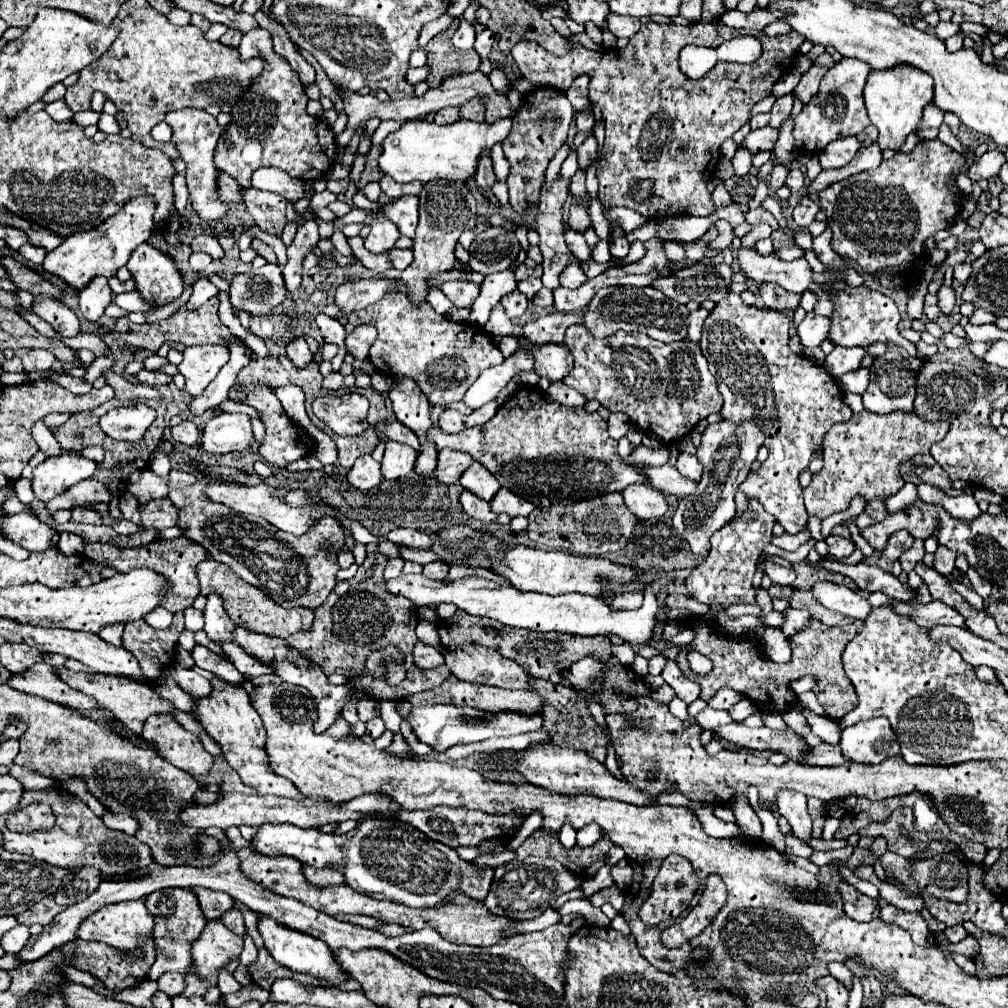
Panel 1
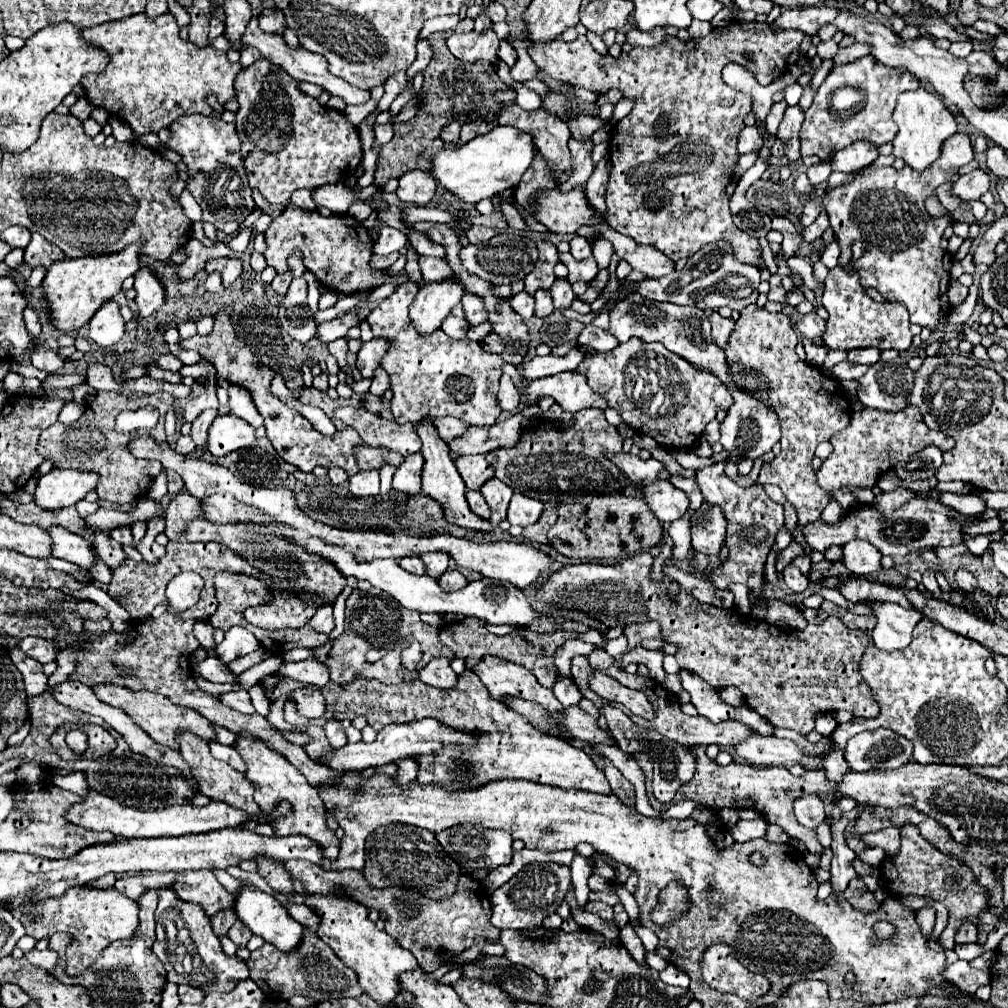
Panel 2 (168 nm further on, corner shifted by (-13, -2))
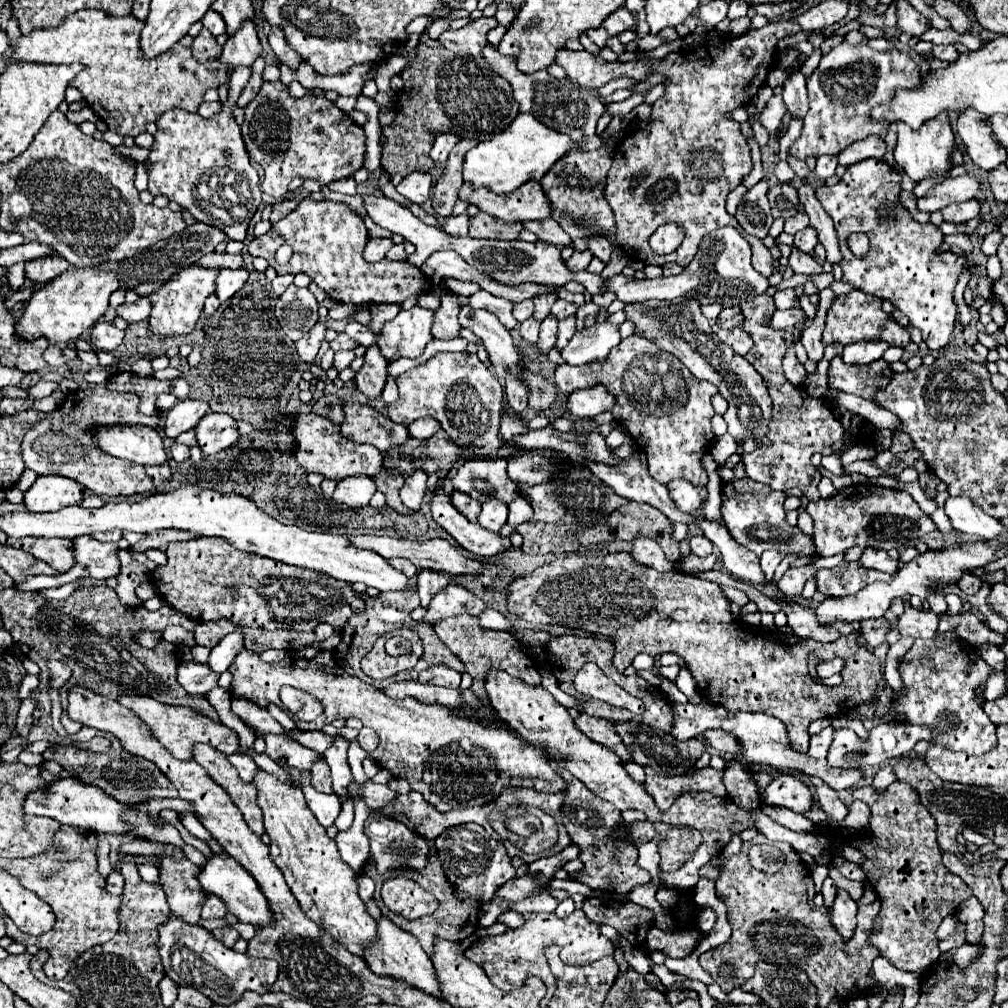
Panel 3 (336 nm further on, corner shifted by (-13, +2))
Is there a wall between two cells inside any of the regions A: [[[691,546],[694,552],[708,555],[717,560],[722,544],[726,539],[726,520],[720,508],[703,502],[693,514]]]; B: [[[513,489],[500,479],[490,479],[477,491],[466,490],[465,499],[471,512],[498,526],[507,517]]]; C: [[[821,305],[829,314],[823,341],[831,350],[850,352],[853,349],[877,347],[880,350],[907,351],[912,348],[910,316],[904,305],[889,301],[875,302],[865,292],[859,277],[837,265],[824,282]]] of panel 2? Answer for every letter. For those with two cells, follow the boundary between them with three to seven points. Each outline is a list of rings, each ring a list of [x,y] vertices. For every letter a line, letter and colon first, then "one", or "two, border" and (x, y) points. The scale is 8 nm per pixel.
A: one
B: two, border (480, 490), (490, 512), (488, 519)
C: one

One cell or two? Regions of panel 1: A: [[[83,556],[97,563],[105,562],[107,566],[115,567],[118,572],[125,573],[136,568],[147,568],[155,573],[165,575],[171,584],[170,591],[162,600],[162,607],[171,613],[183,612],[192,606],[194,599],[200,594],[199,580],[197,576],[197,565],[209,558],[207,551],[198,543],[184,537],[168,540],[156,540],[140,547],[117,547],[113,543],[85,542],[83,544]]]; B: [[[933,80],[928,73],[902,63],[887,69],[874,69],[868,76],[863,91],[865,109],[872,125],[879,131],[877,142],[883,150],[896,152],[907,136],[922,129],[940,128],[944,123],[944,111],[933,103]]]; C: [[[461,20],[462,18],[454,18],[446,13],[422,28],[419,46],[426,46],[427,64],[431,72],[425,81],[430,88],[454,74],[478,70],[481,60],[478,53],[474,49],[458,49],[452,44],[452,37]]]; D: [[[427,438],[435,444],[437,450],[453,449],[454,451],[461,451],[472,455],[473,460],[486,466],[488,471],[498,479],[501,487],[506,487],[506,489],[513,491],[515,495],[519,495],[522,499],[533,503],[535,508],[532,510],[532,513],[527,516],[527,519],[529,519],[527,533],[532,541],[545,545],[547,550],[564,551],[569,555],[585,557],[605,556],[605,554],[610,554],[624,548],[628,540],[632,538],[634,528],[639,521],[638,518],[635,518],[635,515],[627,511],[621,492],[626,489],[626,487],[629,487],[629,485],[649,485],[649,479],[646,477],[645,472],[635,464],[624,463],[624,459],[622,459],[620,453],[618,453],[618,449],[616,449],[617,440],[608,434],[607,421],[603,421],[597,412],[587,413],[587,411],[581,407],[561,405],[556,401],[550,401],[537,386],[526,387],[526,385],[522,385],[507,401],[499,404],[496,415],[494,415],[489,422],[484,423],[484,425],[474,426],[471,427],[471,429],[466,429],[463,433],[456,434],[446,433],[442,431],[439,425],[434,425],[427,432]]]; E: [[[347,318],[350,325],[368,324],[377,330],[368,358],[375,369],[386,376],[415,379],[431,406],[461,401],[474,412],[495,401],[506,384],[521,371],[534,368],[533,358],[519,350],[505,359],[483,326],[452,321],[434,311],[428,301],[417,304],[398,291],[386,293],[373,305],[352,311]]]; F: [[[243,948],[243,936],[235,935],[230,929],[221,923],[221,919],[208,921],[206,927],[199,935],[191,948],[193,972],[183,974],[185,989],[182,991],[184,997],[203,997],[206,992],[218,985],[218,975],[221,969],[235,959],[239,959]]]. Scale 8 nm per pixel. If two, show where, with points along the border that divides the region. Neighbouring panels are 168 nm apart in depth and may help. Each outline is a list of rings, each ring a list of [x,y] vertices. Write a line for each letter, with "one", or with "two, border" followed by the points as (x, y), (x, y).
A: one
B: two, border (932, 102), (922, 109), (918, 119), (917, 130)
C: two, border (454, 18), (443, 31), (436, 34), (424, 45)
D: two, border (620, 492), (613, 491), (566, 504), (554, 504), (547, 507), (542, 505), (535, 506)
E: two, border (505, 359), (495, 366), (486, 368), (465, 390), (461, 400)
F: one

